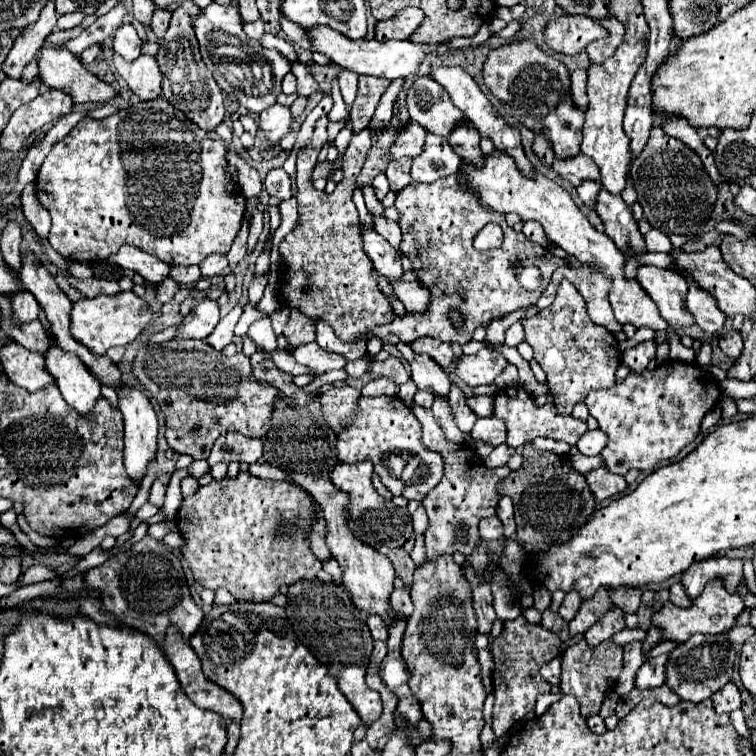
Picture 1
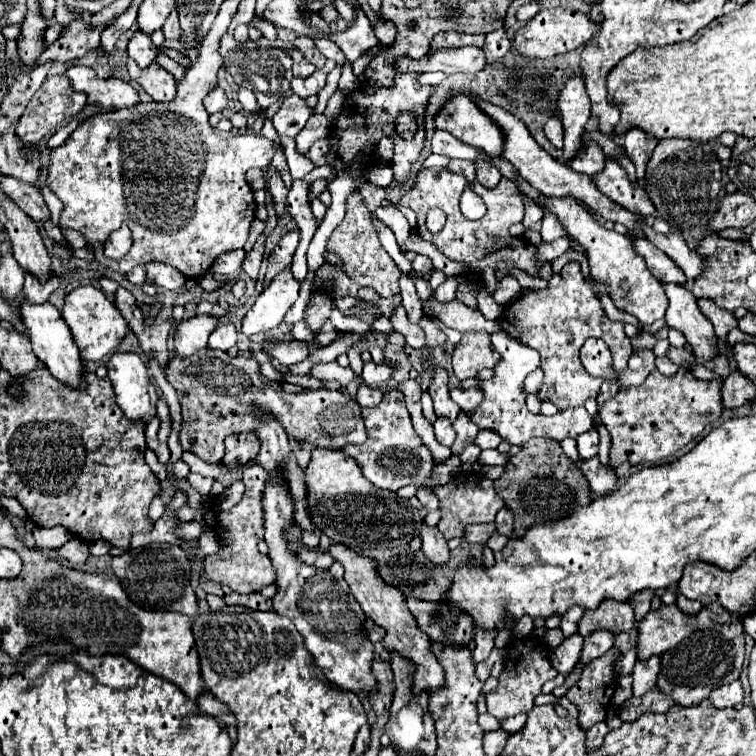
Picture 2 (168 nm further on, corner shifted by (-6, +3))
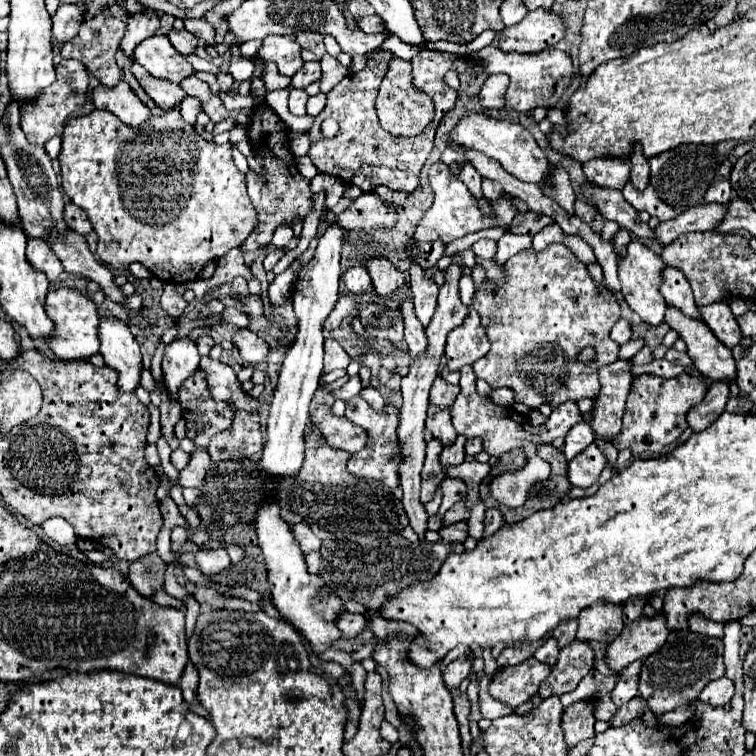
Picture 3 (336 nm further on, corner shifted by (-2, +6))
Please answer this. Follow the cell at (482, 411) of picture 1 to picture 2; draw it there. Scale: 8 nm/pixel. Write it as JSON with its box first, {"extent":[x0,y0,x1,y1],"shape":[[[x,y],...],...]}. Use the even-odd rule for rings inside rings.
{"extent":[450,387,482,411],"shape":[[[452,387],[450,389],[450,399],[462,409],[462,411],[470,411],[470,409],[476,409],[482,401],[482,393],[478,389],[458,389],[458,387]]]}

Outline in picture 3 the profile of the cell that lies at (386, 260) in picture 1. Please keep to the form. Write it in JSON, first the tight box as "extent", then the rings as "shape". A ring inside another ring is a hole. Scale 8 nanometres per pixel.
{"extent":[400,296,426,356],"shape":[[[404,296],[402,298],[400,312],[402,312],[402,320],[404,320],[404,336],[406,336],[404,340],[408,342],[410,356],[422,354],[422,350],[426,350],[426,334],[424,334],[422,324],[416,318],[412,296]]]}

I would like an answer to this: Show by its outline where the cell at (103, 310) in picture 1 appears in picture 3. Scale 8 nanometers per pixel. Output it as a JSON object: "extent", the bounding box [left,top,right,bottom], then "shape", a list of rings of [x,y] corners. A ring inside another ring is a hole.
{"extent":[46,288,100,360],"shape":[[[58,288],[50,290],[46,298],[46,312],[54,322],[54,334],[46,342],[52,352],[62,360],[88,360],[90,356],[98,354],[100,338],[98,338],[98,326],[100,326],[100,314],[96,302],[76,290],[76,288]]]}

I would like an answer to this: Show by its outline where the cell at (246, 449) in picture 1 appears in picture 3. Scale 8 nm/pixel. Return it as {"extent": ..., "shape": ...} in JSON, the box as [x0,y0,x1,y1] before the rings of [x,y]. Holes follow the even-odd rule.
{"extent":[208,410,262,462],"shape":[[[242,410],[234,412],[232,426],[222,434],[210,438],[208,446],[208,454],[214,462],[254,456],[260,450],[262,450],[260,418],[258,414],[242,414]]]}

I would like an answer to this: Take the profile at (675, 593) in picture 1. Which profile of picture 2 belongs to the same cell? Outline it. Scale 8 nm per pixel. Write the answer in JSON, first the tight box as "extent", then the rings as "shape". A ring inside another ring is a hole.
{"extent":[676,595,702,615],"shape":[[[678,595],[676,597],[676,605],[682,609],[682,613],[686,613],[686,615],[696,615],[696,613],[700,613],[702,611],[702,603],[700,601],[690,601],[690,599],[686,599],[684,595]]]}

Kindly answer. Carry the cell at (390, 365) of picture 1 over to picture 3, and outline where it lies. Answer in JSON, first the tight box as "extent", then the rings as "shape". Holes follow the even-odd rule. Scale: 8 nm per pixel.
{"extent":[332,374,362,400],"shape":[[[356,374],[356,376],[352,376],[342,388],[338,388],[338,390],[334,390],[332,394],[334,394],[334,398],[342,398],[342,400],[350,400],[352,396],[356,396],[358,392],[362,390],[362,378]]]}

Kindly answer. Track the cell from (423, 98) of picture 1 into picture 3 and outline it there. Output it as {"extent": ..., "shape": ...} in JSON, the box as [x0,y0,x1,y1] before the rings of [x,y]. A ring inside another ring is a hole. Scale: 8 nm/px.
{"extent":[450,112,548,184],"shape":[[[472,112],[462,116],[456,126],[450,132],[450,138],[462,146],[468,148],[476,148],[484,154],[488,154],[490,158],[498,160],[502,164],[504,170],[508,170],[510,174],[514,174],[518,180],[524,182],[534,182],[540,184],[546,178],[548,172],[548,160],[544,158],[544,152],[540,150],[540,146],[536,144],[536,140],[532,138],[532,134],[520,126],[518,122],[510,122],[510,120],[496,120],[488,114],[480,114],[480,112]]]}

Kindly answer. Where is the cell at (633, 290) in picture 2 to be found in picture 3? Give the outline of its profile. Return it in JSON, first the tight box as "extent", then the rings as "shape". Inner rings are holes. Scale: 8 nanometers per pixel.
{"extent":[618,240,666,326],"shape":[[[634,240],[626,246],[626,256],[618,256],[618,280],[622,286],[622,294],[626,304],[650,326],[658,326],[664,320],[666,302],[658,290],[660,286],[660,270],[666,266],[658,254],[648,250],[642,242]]]}

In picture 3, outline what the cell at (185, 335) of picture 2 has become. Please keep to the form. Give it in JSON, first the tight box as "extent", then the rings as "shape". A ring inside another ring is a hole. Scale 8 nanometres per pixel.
{"extent":[162,336,200,398],"shape":[[[188,336],[176,338],[166,346],[164,360],[162,360],[162,372],[164,372],[164,382],[168,386],[168,392],[174,398],[176,398],[178,386],[196,372],[198,362],[200,362],[200,354],[192,338]]]}

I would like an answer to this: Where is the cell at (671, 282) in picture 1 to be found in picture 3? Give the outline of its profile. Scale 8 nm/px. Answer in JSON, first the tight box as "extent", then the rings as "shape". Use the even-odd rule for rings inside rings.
{"extent":[666,306,736,380],"shape":[[[676,306],[666,308],[666,324],[680,334],[686,342],[686,352],[694,366],[712,380],[732,380],[736,376],[736,364],[732,350],[722,346],[714,332],[698,318],[688,318]]]}

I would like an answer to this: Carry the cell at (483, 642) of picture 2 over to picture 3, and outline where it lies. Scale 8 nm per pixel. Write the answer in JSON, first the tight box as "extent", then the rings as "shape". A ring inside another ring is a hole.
{"extent":[444,654,474,688],"shape":[[[472,654],[470,658],[458,658],[456,662],[448,664],[446,670],[444,670],[444,682],[446,682],[446,686],[448,686],[448,688],[460,686],[462,680],[470,674],[472,662],[474,662],[474,654]]]}

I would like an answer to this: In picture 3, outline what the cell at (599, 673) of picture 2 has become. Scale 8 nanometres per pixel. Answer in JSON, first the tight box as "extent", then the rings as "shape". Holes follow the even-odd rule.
{"extent":[562,698,598,748],"shape":[[[584,698],[584,700],[578,700],[578,702],[570,704],[564,710],[562,730],[564,730],[564,740],[566,740],[568,748],[572,748],[574,744],[578,744],[584,738],[594,736],[596,704],[598,704],[596,698]]]}

